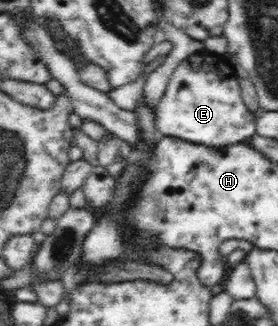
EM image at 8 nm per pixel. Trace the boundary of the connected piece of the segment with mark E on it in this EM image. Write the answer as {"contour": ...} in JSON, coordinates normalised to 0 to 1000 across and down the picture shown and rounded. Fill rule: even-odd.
{"contour":[[[730,153],[673,175],[637,199],[586,294],[554,331],[558,387],[565,387],[572,420],[644,423],[745,451],[799,451],[881,439],[896,420],[917,417],[924,359],[874,310],[856,248],[860,236],[845,224],[831,184],[813,169],[759,169]]]}

